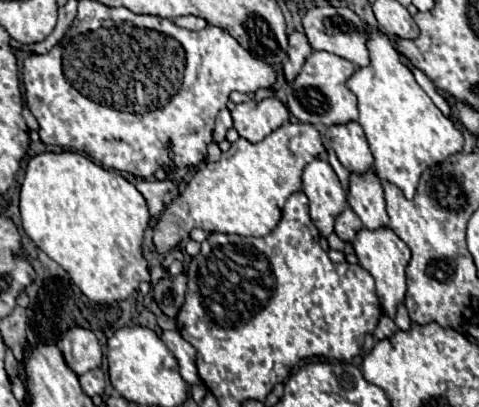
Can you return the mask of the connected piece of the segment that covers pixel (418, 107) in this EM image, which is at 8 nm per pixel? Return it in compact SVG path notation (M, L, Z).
M371 30L367 46L371 64L367 68L357 68L347 80L347 88L359 100L357 122L365 130L379 178L399 186L405 198L413 198L421 170L445 162L449 154L461 152L463 134L415 82L411 70L401 62L401 54L391 46L385 34Z

